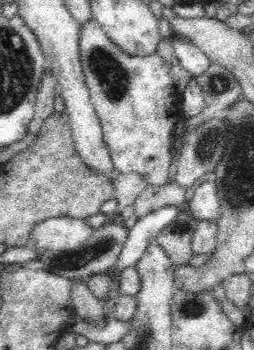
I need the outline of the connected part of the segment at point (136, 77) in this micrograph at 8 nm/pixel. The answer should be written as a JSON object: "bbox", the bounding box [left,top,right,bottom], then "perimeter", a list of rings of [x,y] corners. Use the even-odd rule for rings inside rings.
{"bbox":[79,18,183,185],"perimeter":[[[92,18],[81,24],[79,47],[90,100],[100,119],[115,172],[137,172],[148,177],[148,185],[172,182],[171,152],[178,133],[176,124],[183,114],[178,104],[179,92],[170,77],[170,66],[158,52],[146,58],[126,55],[110,42],[110,37]]]}

